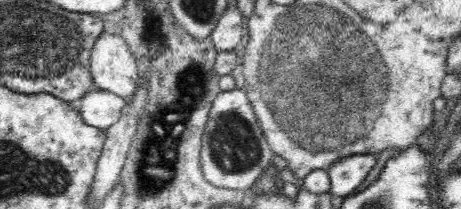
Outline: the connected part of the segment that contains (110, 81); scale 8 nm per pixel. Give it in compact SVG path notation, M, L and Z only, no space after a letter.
M103 30L91 50L90 68L96 88L109 90L125 99L135 94L136 61L120 35Z

